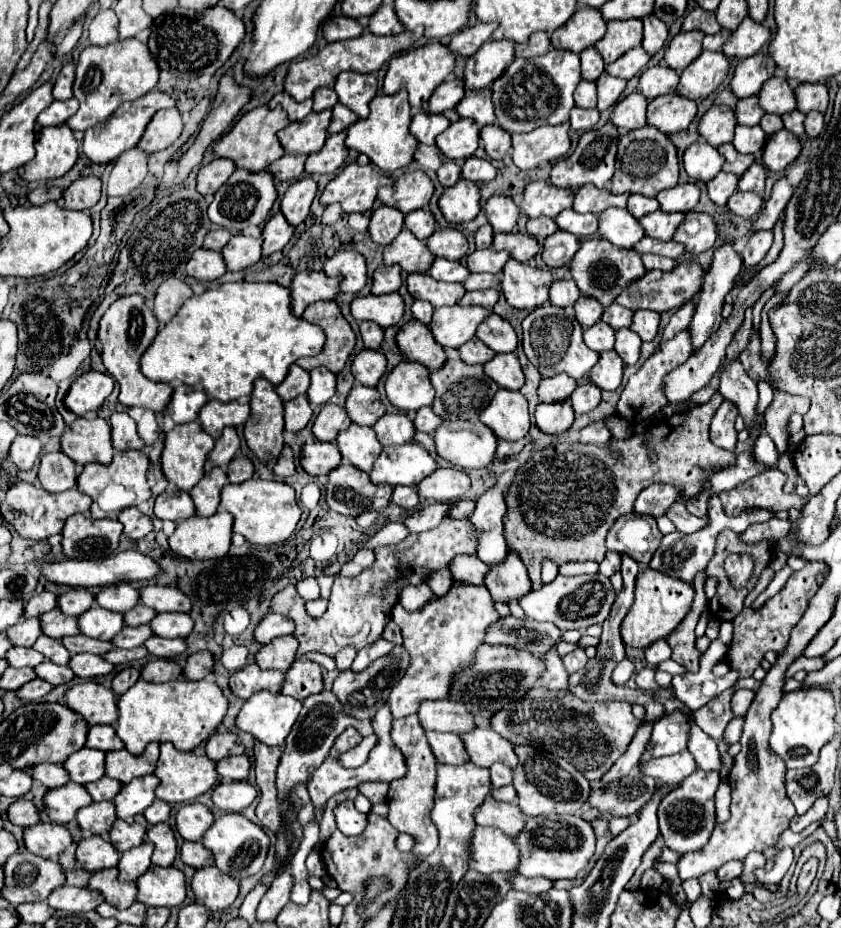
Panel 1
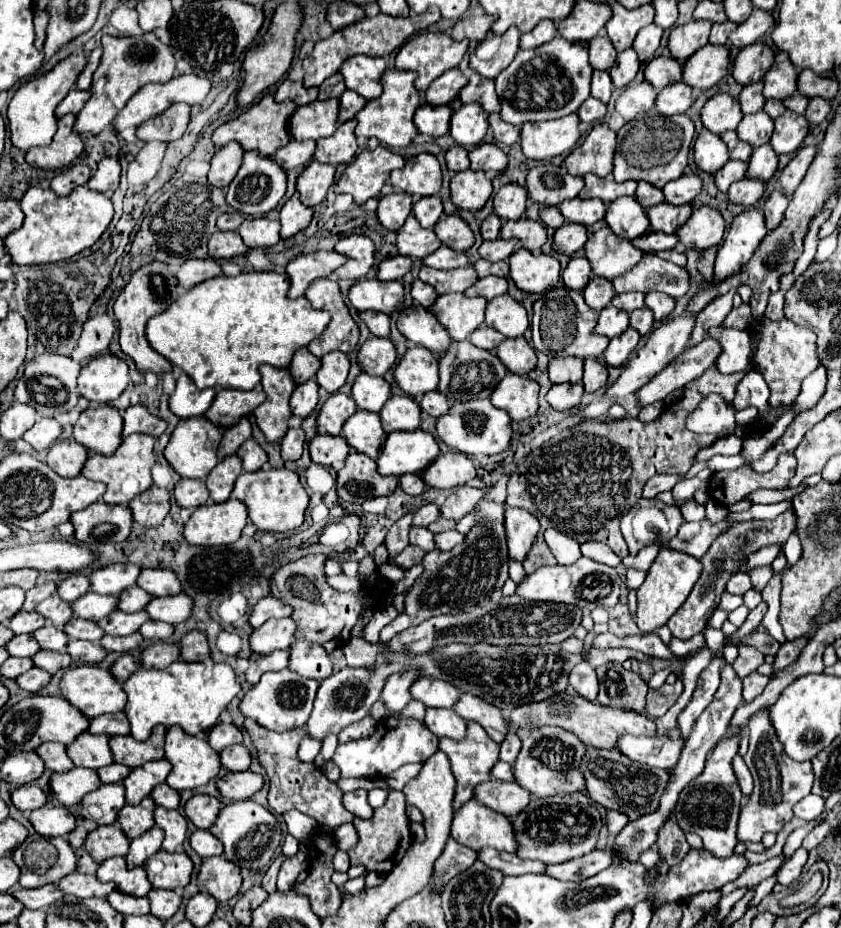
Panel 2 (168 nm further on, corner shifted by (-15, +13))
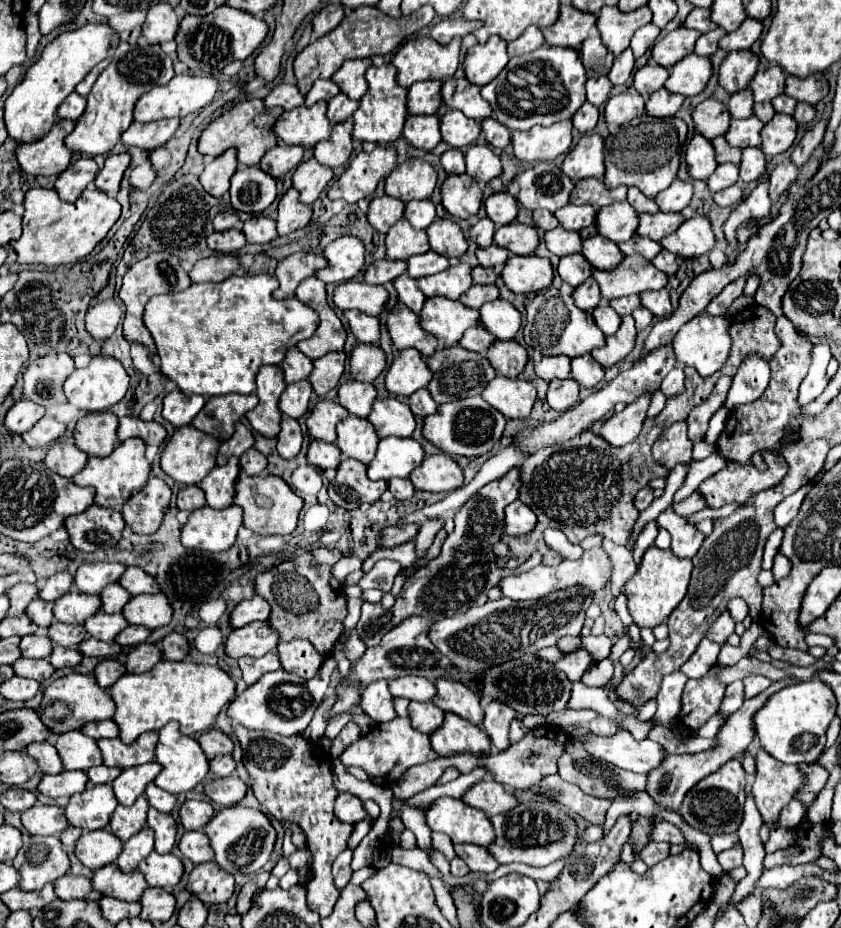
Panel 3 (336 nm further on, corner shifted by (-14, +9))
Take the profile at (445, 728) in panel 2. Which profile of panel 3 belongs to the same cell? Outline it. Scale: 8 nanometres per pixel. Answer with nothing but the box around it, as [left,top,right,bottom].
[408,702,444,732]

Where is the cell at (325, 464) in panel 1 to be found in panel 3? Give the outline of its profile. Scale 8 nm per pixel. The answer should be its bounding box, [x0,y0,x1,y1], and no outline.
[306,440,342,470]

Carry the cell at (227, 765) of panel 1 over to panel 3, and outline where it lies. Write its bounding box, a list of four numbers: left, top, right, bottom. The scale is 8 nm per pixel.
[209,756,234,779]

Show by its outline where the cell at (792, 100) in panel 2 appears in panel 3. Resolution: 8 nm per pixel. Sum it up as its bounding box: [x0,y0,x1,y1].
[772,94,796,114]

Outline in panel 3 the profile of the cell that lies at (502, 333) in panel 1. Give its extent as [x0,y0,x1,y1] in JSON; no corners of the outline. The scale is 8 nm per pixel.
[480,300,520,340]

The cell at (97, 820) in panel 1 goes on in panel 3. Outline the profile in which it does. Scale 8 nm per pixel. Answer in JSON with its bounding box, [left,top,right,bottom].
[64,784,118,830]

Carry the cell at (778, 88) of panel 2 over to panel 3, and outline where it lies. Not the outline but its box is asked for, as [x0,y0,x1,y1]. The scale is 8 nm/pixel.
[750,66,786,102]

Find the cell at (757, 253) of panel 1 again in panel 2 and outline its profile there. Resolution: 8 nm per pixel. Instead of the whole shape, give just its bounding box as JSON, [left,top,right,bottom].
[763,188,789,232]

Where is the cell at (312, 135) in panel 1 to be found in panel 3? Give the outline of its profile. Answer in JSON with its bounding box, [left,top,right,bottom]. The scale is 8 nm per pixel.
[274,102,332,148]

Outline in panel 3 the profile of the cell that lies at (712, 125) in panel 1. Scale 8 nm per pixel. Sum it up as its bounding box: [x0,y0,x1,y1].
[692,98,730,140]

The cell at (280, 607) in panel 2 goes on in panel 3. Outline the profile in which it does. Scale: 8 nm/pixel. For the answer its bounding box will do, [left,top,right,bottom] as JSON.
[230,596,270,628]

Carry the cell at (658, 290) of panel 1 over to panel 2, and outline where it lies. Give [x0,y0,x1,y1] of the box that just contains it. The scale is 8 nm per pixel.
[613,254,691,298]

